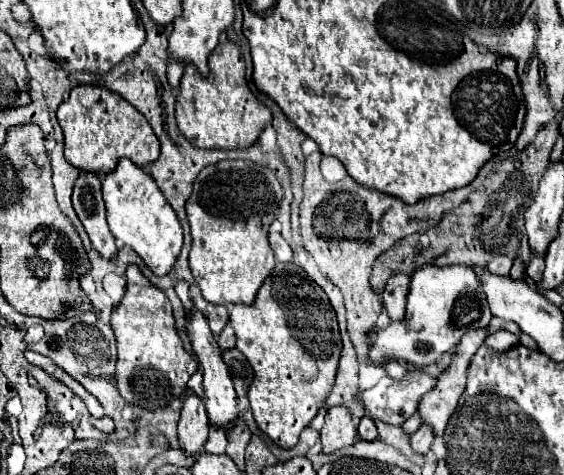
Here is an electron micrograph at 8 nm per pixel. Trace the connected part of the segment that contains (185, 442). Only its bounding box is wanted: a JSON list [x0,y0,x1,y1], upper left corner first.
[177,393,209,457]

